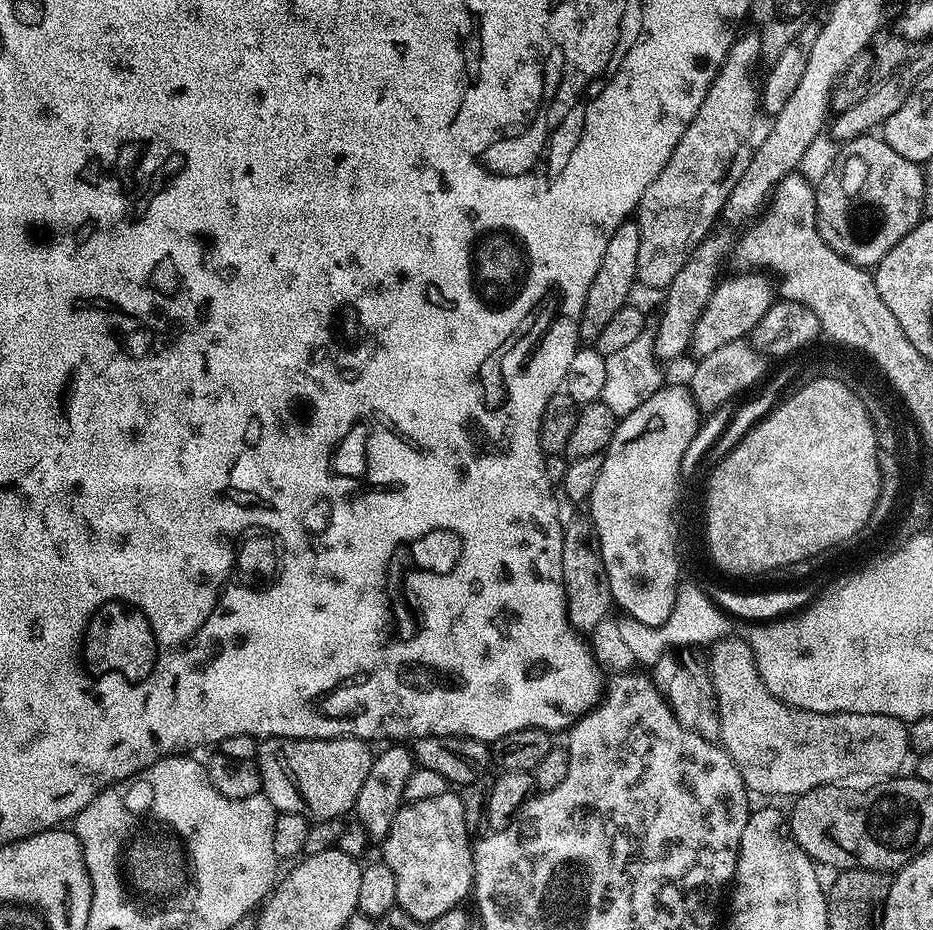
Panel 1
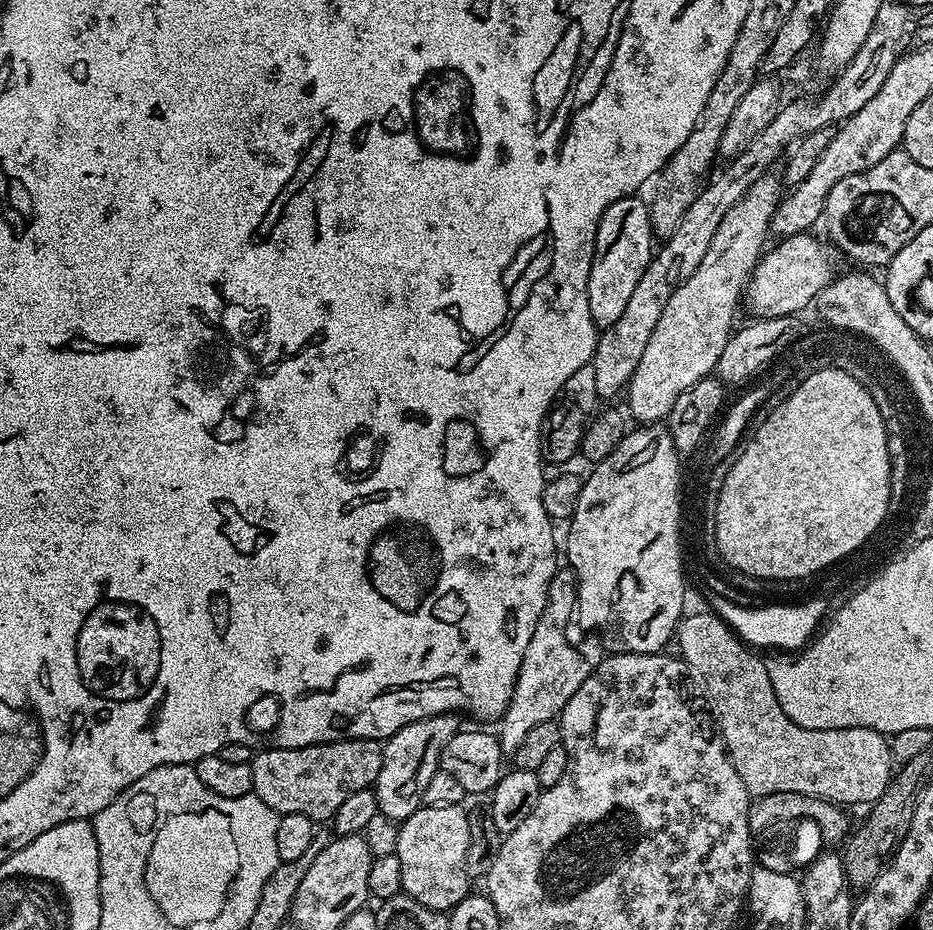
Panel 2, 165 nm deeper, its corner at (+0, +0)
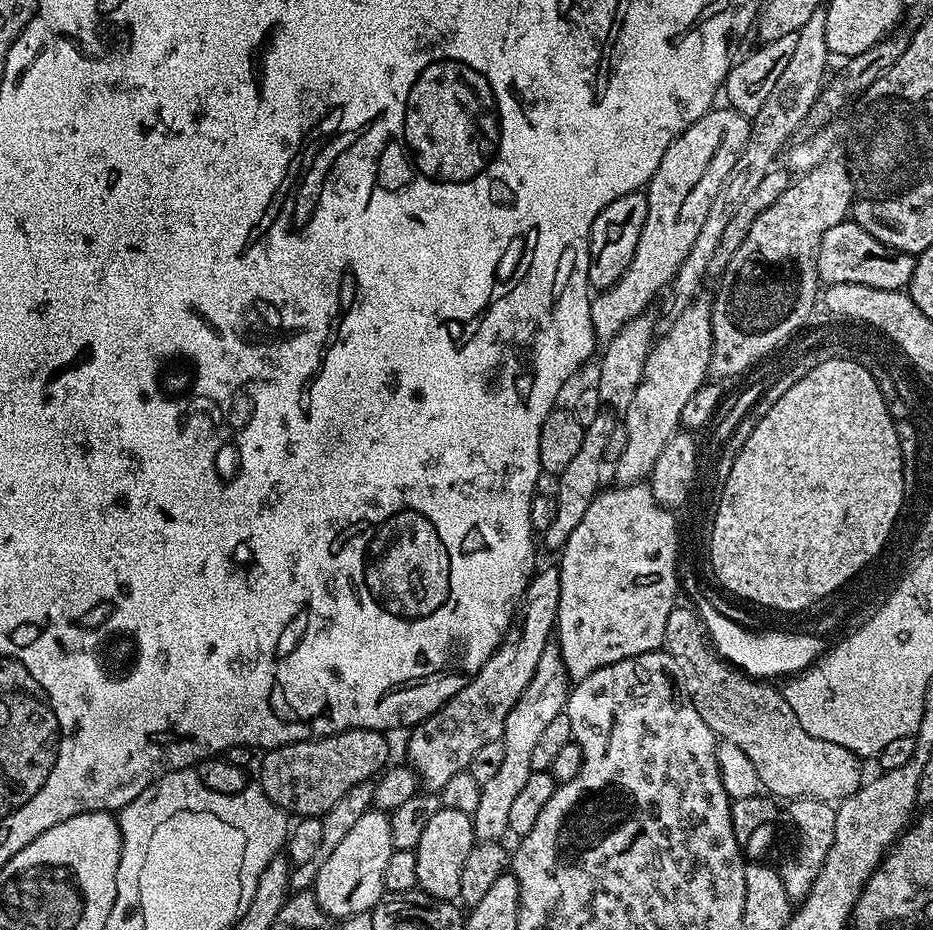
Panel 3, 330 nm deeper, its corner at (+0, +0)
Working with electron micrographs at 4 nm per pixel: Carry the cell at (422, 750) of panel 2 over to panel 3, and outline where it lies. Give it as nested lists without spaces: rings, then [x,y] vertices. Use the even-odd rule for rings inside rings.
[[[541,567],[533,575],[532,580],[526,586],[526,590],[520,599],[520,607],[516,609],[516,616],[512,619],[512,625],[504,635],[504,640],[490,654],[490,658],[478,670],[478,674],[458,694],[454,694],[443,706],[441,706],[433,716],[427,716],[422,723],[415,725],[411,729],[412,737],[408,740],[407,763],[413,772],[420,778],[420,783],[429,792],[439,793],[441,788],[454,778],[454,774],[465,771],[468,763],[478,754],[481,746],[486,746],[486,742],[494,742],[501,739],[506,726],[506,714],[514,710],[518,698],[522,698],[522,690],[530,686],[530,678],[534,678],[534,670],[538,670],[538,658],[542,658],[542,650],[553,639],[556,626],[556,615],[558,614],[558,602],[562,594],[560,585],[559,567]]]

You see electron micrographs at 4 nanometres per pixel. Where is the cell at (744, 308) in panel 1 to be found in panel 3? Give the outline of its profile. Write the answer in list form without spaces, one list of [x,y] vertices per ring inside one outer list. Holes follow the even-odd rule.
[[[851,218],[838,222],[838,226],[830,226],[830,230],[826,230],[826,234],[822,234],[820,250],[816,254],[816,272],[820,276],[820,284],[824,286],[850,282],[862,286],[874,286],[874,290],[898,292],[907,289],[910,278],[914,274],[915,265],[916,256],[913,253],[903,252],[878,242],[878,238],[866,234],[866,230],[862,230],[862,226],[858,226],[856,221]]]

